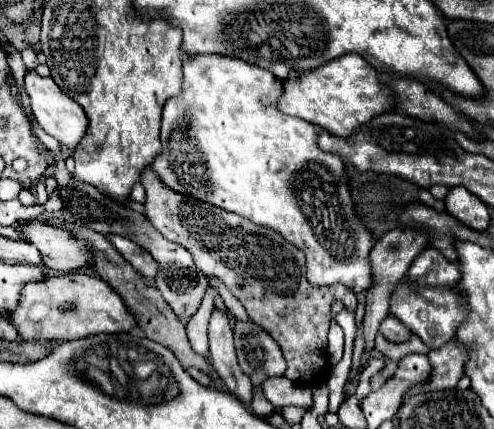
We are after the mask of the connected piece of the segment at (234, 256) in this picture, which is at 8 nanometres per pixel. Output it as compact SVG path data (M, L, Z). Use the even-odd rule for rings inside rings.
M152 167L142 171L140 183L146 191L144 211L150 223L166 239L186 247L194 255L198 269L208 277L218 277L236 299L240 299L248 317L278 341L288 363L284 377L290 381L322 383L324 379L316 377L328 375L326 335L332 321L330 305L334 299L340 299L346 309L354 311L356 295L342 283L332 287L312 287L306 277L304 253L282 239L282 235L276 235L276 231L170 189Z

